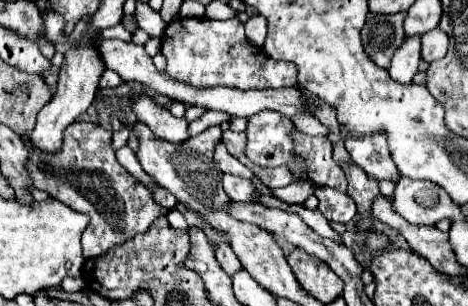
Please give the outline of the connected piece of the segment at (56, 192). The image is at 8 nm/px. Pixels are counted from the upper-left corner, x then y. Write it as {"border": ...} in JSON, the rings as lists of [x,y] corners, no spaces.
{"border":[[[73,123],[65,131],[61,153],[37,153],[37,149],[31,145],[29,153],[31,161],[27,169],[33,171],[35,187],[69,205],[71,209],[89,215],[89,225],[81,239],[85,259],[97,257],[115,245],[125,243],[137,233],[145,233],[159,215],[167,213],[167,209],[157,207],[145,185],[119,165],[111,147],[111,131],[105,131],[93,123]]]}

